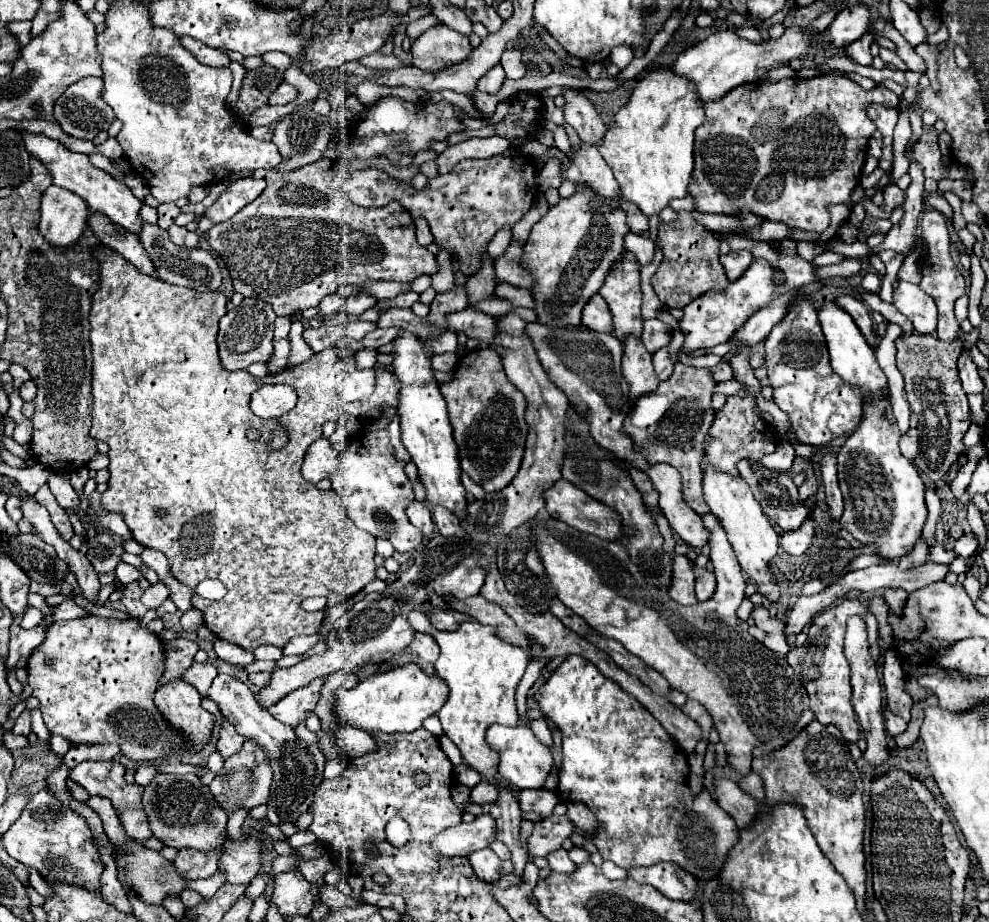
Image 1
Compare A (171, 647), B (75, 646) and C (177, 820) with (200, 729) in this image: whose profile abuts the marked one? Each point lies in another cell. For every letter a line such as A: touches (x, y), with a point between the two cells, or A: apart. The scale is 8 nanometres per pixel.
A: touches (169, 680)
B: touches (168, 720)
C: apart

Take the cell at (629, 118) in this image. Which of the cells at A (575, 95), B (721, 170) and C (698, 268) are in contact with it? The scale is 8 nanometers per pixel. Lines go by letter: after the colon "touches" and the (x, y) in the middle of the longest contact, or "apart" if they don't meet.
A: touches (602, 135)
B: touches (693, 147)
C: touches (678, 197)

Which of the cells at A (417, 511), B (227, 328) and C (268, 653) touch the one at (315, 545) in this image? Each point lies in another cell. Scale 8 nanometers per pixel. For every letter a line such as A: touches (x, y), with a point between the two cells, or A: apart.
A: apart
B: touches (218, 349)
C: touches (272, 645)

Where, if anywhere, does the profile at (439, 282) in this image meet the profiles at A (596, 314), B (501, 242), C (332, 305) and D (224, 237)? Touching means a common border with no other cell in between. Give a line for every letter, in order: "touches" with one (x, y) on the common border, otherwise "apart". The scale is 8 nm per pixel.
A: apart
B: apart
C: apart
D: touches (437, 265)

